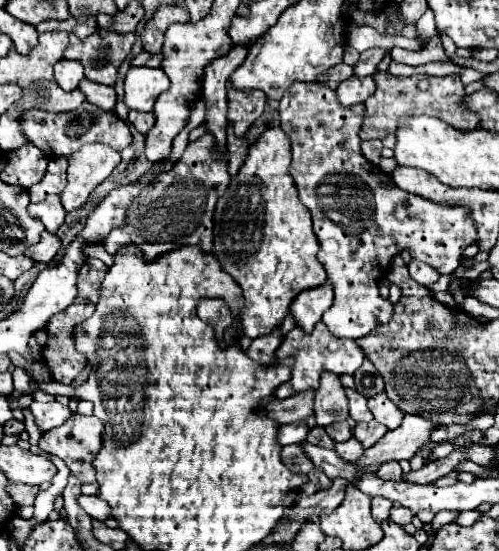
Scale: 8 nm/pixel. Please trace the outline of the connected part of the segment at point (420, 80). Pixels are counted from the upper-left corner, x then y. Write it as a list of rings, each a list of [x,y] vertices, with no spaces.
[[[377,72],[373,78],[377,84],[377,90],[365,102],[367,104],[367,116],[365,116],[361,132],[359,132],[361,140],[373,140],[373,138],[383,140],[387,134],[395,134],[397,122],[401,116],[423,116],[423,114],[435,116],[435,118],[443,120],[445,124],[449,124],[461,132],[477,128],[475,114],[471,114],[459,106],[461,98],[465,96],[465,92],[463,92],[465,86],[461,84],[457,74],[441,78],[441,76],[417,75],[403,77],[393,76],[388,72]]]

